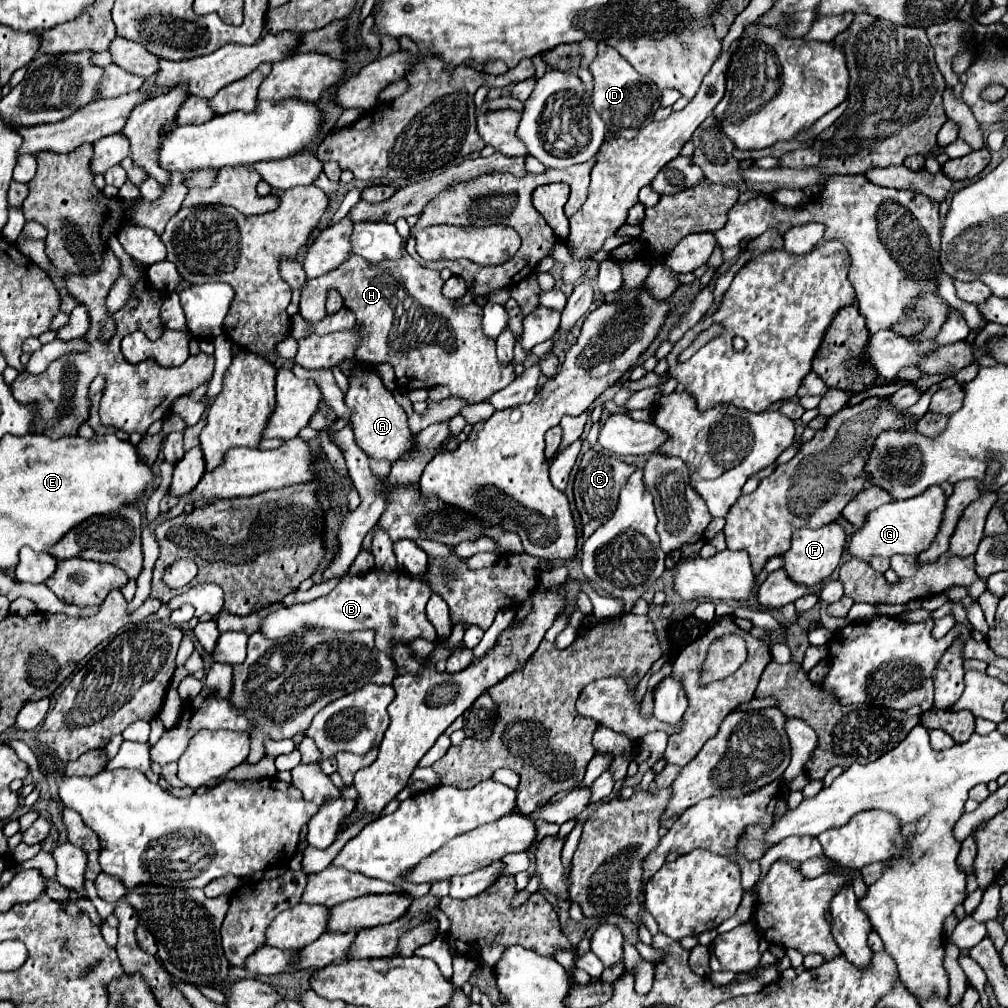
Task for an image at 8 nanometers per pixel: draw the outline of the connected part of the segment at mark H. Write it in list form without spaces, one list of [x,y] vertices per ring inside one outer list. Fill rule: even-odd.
[[[408,253],[400,261],[380,261],[366,263],[358,255],[352,255],[340,269],[330,271],[322,277],[308,279],[302,289],[300,315],[308,321],[322,321],[326,315],[324,301],[326,291],[336,289],[344,299],[344,307],[354,311],[356,321],[364,329],[364,337],[356,349],[356,359],[362,363],[390,363],[396,371],[396,381],[404,389],[430,389],[434,385],[446,385],[454,397],[462,397],[470,403],[480,403],[490,399],[496,391],[514,381],[514,367],[500,365],[496,359],[496,343],[482,333],[482,307],[476,303],[458,307],[454,299],[444,299],[444,281],[438,271],[418,265]],[[394,325],[398,325],[398,335],[390,335]]]

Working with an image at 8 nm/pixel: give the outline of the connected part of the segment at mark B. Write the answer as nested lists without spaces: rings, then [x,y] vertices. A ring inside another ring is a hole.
[[[372,569],[372,571],[360,573],[360,575],[344,575],[340,579],[340,583],[328,595],[318,597],[310,603],[284,607],[284,609],[272,613],[270,617],[266,617],[262,623],[262,633],[270,639],[282,639],[282,637],[292,637],[298,631],[312,631],[312,629],[330,629],[330,631],[346,631],[346,633],[372,629],[376,633],[376,649],[386,653],[388,657],[392,657],[396,645],[410,647],[410,643],[416,639],[428,639],[430,643],[440,645],[440,639],[438,639],[432,623],[428,623],[428,619],[424,615],[424,607],[426,607],[430,595],[431,589],[428,587],[428,583],[424,583],[422,579],[414,579],[410,575],[404,575],[402,571]]]

